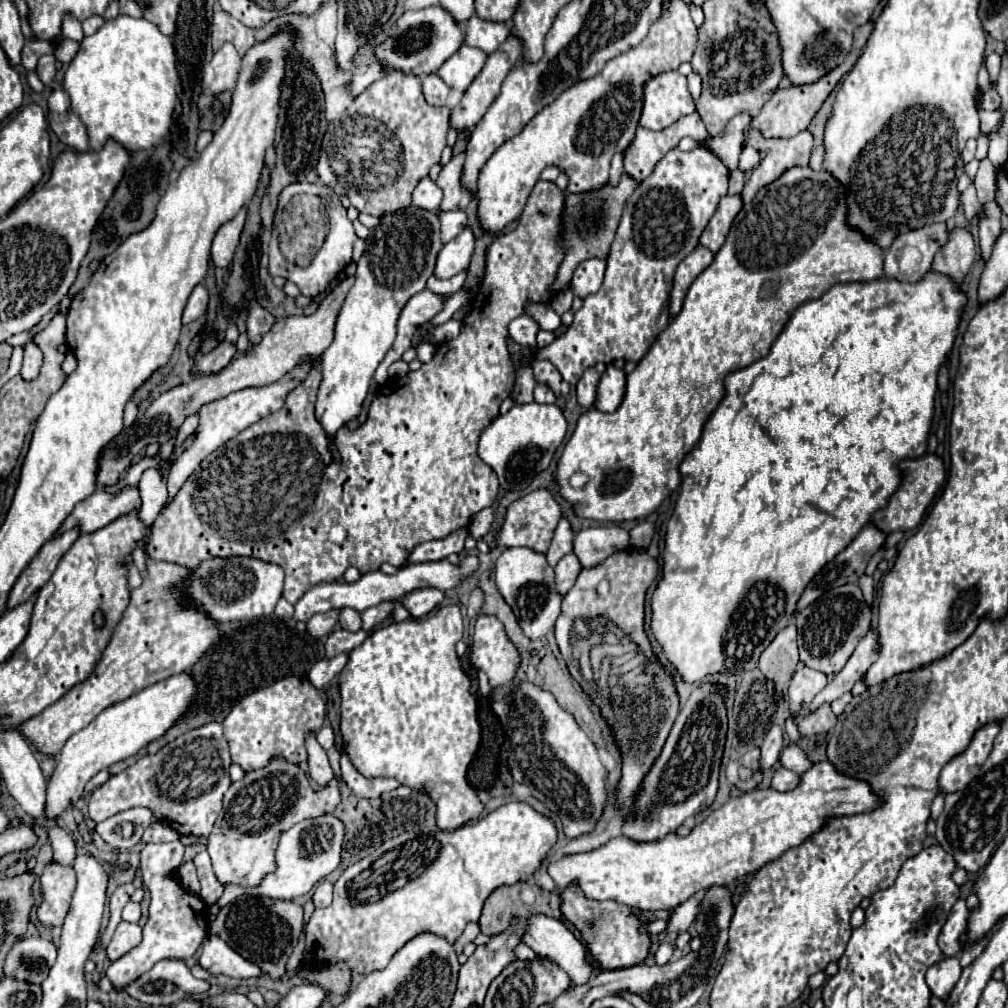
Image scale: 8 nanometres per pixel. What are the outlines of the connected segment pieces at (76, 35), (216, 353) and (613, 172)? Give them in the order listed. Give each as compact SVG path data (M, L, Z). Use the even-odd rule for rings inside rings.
M66 13L64 19L62 19L62 31L60 31L60 35L56 37L54 43L62 41L62 39L82 41L82 37L84 37L84 33L82 33L82 27L80 27L80 21L72 13Z
M224 341L216 349L212 349L208 355L198 355L196 369L204 371L204 373L218 373L234 359L234 355L236 355L236 347L230 345L228 341Z
M618 151L618 153L612 157L612 167L610 167L610 183L612 183L612 185L618 183L618 177L620 177L622 171L624 171L624 153L626 153L626 151Z

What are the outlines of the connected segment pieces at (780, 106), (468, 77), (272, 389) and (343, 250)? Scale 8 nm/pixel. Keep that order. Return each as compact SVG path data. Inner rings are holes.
M866 23L862 29L858 29L858 31L854 33L854 49L852 49L850 57L846 57L846 61L844 61L838 69L832 69L830 73L826 73L826 77L822 77L822 81L816 81L814 85L800 85L800 87L778 89L778 91L770 97L770 101L762 107L762 111L750 121L748 129L758 129L758 131L760 131L764 137L768 137L768 139L772 139L772 137L794 137L794 135L798 135L800 131L804 131L804 129L810 125L810 121L812 121L812 117L816 115L816 111L818 111L818 109L822 107L822 103L826 101L826 97L830 95L830 91L836 87L836 83L840 81L840 77L844 77L844 75L850 71L850 67L856 63L856 59L860 57L862 47L866 45L866 39L868 39L870 31L872 31L872 23Z
M462 45L448 61L444 61L444 65L436 73L448 83L448 87L464 93L474 77L482 71L486 57L488 55L482 49Z
M306 359L306 361L302 361L302 365L296 365L290 373L286 373L286 377L282 377L280 381L276 381L272 385L254 387L254 389L242 389L242 391L230 393L230 395L222 397L222 399L216 399L212 403L202 405L200 407L200 425L196 429L196 443L190 449L186 449L186 453L182 453L182 457L170 467L170 475L168 475L168 495L170 495L170 499L174 497L174 493L178 493L182 483L188 479L188 475L192 471L196 471L196 467L200 465L200 461L206 455L210 455L212 451L222 447L228 439L236 437L238 433L242 433L250 425L258 423L268 413L278 411L282 407L282 401L286 399L286 393L290 389L294 389L294 385L298 385L298 381L302 381L302 377L306 377L310 367L312 367L310 359Z
M298 181L298 183L288 185L288 187L282 191L282 195L280 195L278 207L286 207L288 201L290 201L294 195L300 195L300 193L312 193L312 195L318 195L318 197L322 199L322 203L326 205L326 211L328 211L328 215L330 215L330 233L328 233L328 237L326 237L322 249L320 249L320 251L316 253L316 257L310 261L310 265L308 265L308 267L300 267L300 265L290 263L290 261L282 255L282 251L280 251L280 247L278 247L278 233L274 231L274 233L272 233L272 241L270 241L270 265L268 265L268 269L270 269L272 275L282 275L282 277L294 281L294 283L300 287L300 291L302 291L304 295L316 297L316 295L324 293L324 291L328 289L328 285L334 281L334 277L352 261L352 245L354 245L354 241L356 241L356 233L354 233L352 221L348 221L348 217L346 217L344 205L338 201L338 197L334 195L334 191L332 191L330 187L326 187L326 185L322 185L322 183L300 183L300 181Z

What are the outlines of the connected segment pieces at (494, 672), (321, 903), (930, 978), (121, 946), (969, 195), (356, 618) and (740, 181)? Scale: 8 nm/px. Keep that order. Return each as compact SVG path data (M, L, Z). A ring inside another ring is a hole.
M478 615L472 637L470 663L486 671L492 689L514 679L522 657L518 647L508 639L504 623L496 615Z
M320 881L316 887L314 887L314 895L312 895L312 901L316 907L328 907L332 903L332 883L330 881Z
M946 957L938 965L932 965L926 973L926 983L932 995L936 995L942 1001L948 999L948 995L952 993L954 985L960 979L960 973L962 973L962 967L960 967L958 957Z
M120 921L120 925L116 927L108 947L106 947L106 955L110 961L120 959L124 953L128 953L132 947L136 947L142 941L142 929L138 923L128 923L128 921Z
M970 185L964 195L962 195L962 209L966 213L966 219L972 221L974 217L978 217L978 211L980 211L980 201L978 201L978 195L976 195L976 187Z
M342 609L340 611L340 627L346 629L346 631L358 631L362 627L362 619L360 619L360 613L354 611L354 609Z
M736 169L736 171L730 173L730 189L728 189L728 193L738 195L742 191L742 187L744 187L744 173L740 169Z

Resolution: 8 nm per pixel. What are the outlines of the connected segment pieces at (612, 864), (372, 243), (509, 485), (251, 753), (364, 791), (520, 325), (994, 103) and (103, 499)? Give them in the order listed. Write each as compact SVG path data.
M820 761L802 775L798 789L786 793L754 789L732 797L720 809L712 811L702 825L696 825L688 837L672 833L662 841L642 845L626 837L616 837L588 853L564 855L558 861L550 861L548 873L556 893L578 883L588 899L612 899L632 909L672 909L698 889L730 885L748 873L756 873L760 867L776 861L788 847L810 839L832 817L870 813L882 803L882 797L876 795L868 781L852 779L834 769L830 761Z
M414 205L384 215L380 219L380 225L366 237L366 251L358 261L356 283L352 285L352 289L340 309L340 315L336 319L334 341L326 349L326 353L322 353L322 361L320 361L322 385L320 385L318 399L316 399L316 417L328 435L334 435L342 425L346 425L350 419L358 417L362 401L368 393L372 375L396 339L398 317L400 317L406 301L426 287L428 277L434 273L434 263L436 263L440 249L442 249L442 239L440 239L438 213L426 211L426 209L420 209Z
M516 405L506 415L496 417L482 431L478 441L478 457L492 467L502 489L522 493L532 479L550 465L558 445L564 441L564 435L566 419L556 405Z
M286 677L268 687L262 687L246 695L224 719L224 737L230 745L232 761L244 771L254 771L266 765L272 755L284 755L288 761L304 763L306 731L318 731L322 727L326 705L320 691L310 685L308 679Z
M342 753L342 759L340 759L340 765L342 765L342 779L352 789L352 793L358 795L358 797L374 799L374 797L380 797L382 793L398 789L402 785L398 779L366 779L366 777L362 777L352 767L350 759L344 753Z
M520 315L516 319L512 319L510 323L510 335L520 343L520 345L536 345L536 333L538 333L538 325L526 317L526 315Z
M990 83L990 87L988 87L986 91L982 91L982 93L976 91L974 99L976 99L976 107L978 107L978 109L988 109L988 111L992 111L992 109L998 109L998 105L1000 105L1000 95L998 95L994 83Z
M98 487L86 501L78 503L74 511L66 517L64 525L56 531L54 537L60 537L68 529L78 529L80 533L94 533L120 515L128 513L130 509L140 507L140 495L138 489L124 489L116 495L106 493L102 487Z

